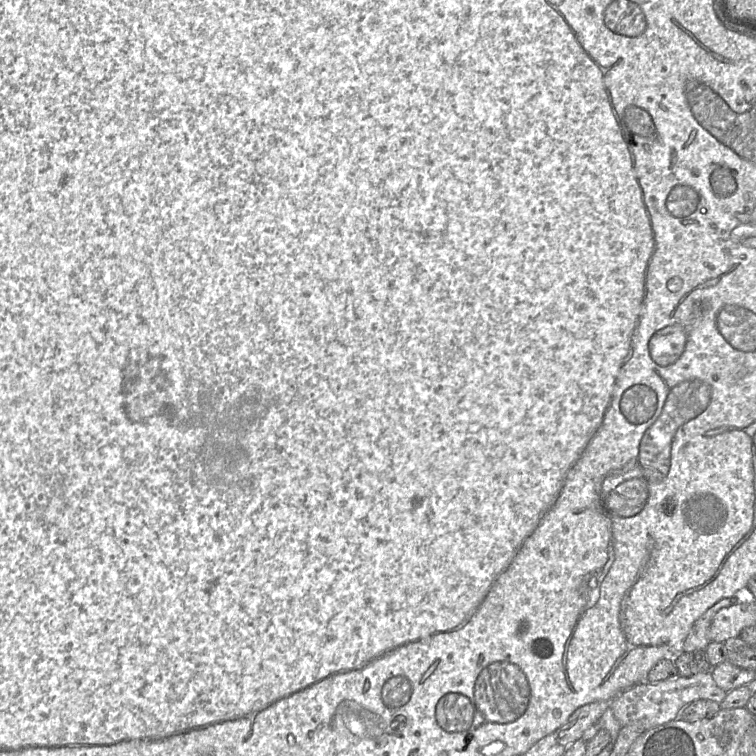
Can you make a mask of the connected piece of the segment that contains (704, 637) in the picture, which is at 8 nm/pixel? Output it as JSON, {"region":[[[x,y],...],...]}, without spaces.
{"region":[[[724,598],[707,610],[693,625],[687,638],[681,645],[681,652],[704,651],[711,642],[709,629],[717,612],[737,603],[736,598]]]}

